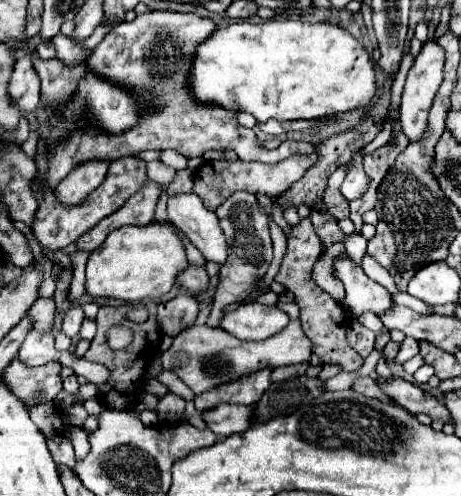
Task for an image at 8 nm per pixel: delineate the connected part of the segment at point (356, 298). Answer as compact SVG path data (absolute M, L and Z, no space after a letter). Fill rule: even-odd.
M344 253L332 265L334 277L340 279L342 285L346 287L346 299L344 299L346 311L352 315L360 315L366 311L372 313L388 311L388 307L392 307L390 293L382 285L372 281L358 263L348 259L350 257Z

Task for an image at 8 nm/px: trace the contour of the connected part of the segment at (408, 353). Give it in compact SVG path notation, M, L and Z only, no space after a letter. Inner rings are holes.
M404 337L404 341L400 343L400 353L396 355L396 361L398 363L404 363L404 361L408 361L408 359L412 359L416 353L418 353L418 347L420 343L416 341L416 339L412 339L412 337Z

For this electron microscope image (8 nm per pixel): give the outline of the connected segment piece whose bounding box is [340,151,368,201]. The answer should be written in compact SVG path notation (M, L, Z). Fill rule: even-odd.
M360 151L354 155L352 161L354 161L352 173L348 173L348 177L344 179L344 183L342 183L342 187L340 187L340 193L342 193L348 201L358 199L360 195L364 195L366 185L368 185L368 179L366 179L366 175L362 173L364 169L362 169L362 155L360 155Z

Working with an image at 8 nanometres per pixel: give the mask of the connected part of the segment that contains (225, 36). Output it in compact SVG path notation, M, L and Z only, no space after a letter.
M270 19L264 23L236 21L220 27L198 47L190 71L190 87L202 103L216 103L232 111L248 111L258 123L268 119L320 119L366 107L376 95L376 73L368 51L346 29L332 23L302 23Z

